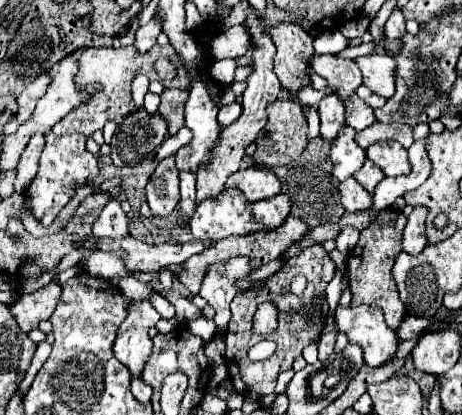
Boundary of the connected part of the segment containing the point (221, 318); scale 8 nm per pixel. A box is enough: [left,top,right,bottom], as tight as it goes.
[201,258,257,330]

